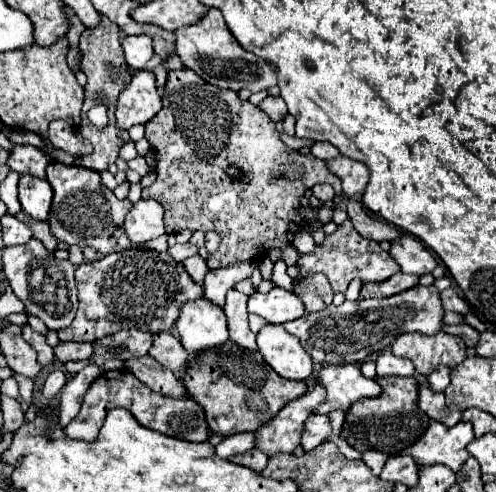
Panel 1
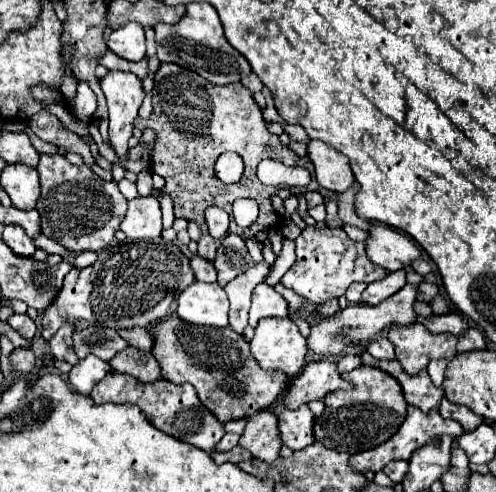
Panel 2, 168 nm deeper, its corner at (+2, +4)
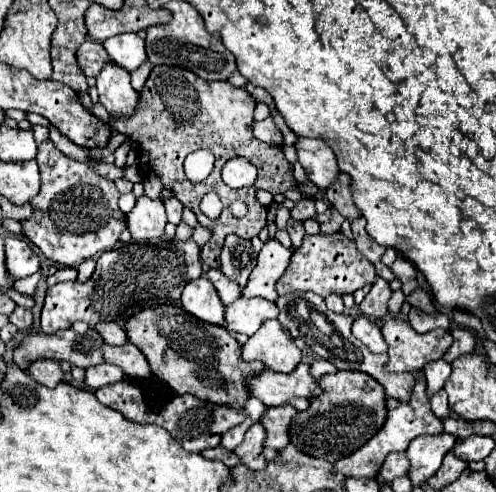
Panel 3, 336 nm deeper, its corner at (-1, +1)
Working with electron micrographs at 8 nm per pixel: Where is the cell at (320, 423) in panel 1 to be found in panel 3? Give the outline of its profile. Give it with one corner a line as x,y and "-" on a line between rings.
280,406
280,408
268,408
260,420
260,424
266,430
266,440
264,440
264,448
274,448
274,450
282,450
288,446
290,438
288,438
288,424
292,420
292,416
296,414
294,406

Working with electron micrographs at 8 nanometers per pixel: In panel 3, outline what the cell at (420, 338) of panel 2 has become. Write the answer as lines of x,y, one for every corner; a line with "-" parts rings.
388,318
382,324
384,340
388,342
388,370
410,372
420,370
428,362
438,360
452,344
450,330
430,330
418,334
404,318

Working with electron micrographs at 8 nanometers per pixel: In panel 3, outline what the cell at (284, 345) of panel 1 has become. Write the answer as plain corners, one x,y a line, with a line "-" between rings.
266,320
242,346
244,360
260,360
274,372
290,372
300,364
302,352
278,320

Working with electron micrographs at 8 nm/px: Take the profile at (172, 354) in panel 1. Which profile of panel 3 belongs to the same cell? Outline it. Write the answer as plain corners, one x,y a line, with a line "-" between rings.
98,322
98,324
94,326
94,330
104,338
106,344
116,344
116,346
120,346
120,344
126,344
126,342
128,342
124,328
118,326
116,322

